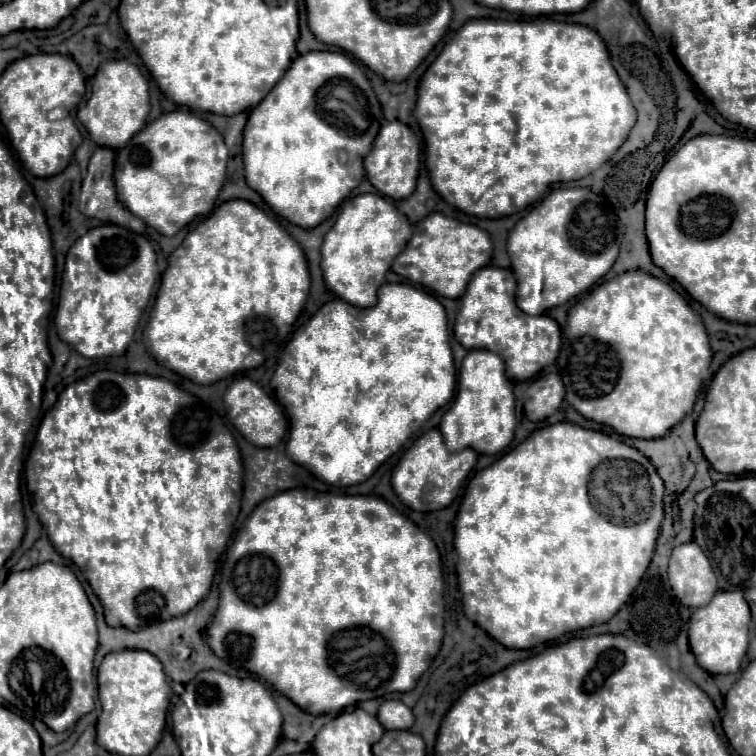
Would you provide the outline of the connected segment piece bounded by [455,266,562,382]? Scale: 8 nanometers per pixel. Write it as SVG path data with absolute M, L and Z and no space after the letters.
M487 266L473 274L461 298L455 320L455 338L467 350L485 348L501 354L505 374L513 382L533 380L546 366L555 362L561 348L561 329L548 315L530 316L515 306L515 278L511 270Z

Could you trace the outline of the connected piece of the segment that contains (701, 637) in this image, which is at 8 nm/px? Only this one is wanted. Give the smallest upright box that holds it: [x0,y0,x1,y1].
[689,590,751,674]

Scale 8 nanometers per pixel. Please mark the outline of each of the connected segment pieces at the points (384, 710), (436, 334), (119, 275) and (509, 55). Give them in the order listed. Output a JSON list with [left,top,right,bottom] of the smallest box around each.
[[377,700,413,730],[271,284,455,486],[55,224,157,358],[413,18,635,218]]

